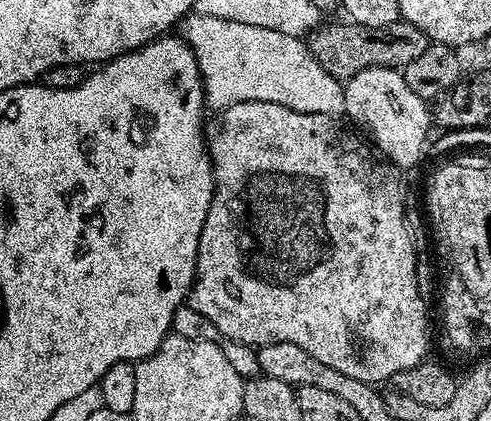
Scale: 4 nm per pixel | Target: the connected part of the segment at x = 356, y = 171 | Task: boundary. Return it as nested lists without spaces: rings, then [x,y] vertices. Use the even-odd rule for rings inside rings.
[[[239,102],[220,109],[214,116],[217,117],[210,119],[205,129],[205,146],[213,162],[215,187],[207,222],[199,236],[197,278],[189,290],[188,307],[199,310],[203,318],[215,322],[215,326],[219,326],[219,330],[235,342],[250,346],[295,342],[295,346],[303,346],[303,350],[307,350],[311,358],[323,362],[323,366],[331,366],[339,370],[339,374],[348,374],[351,378],[359,378],[359,382],[374,386],[381,386],[384,380],[392,381],[395,374],[411,370],[424,361],[425,351],[429,348],[429,316],[425,313],[427,300],[417,289],[418,249],[413,248],[413,236],[405,221],[405,192],[401,189],[402,173],[397,165],[378,155],[352,127],[344,128],[340,119],[327,114],[303,114],[275,102]]]

